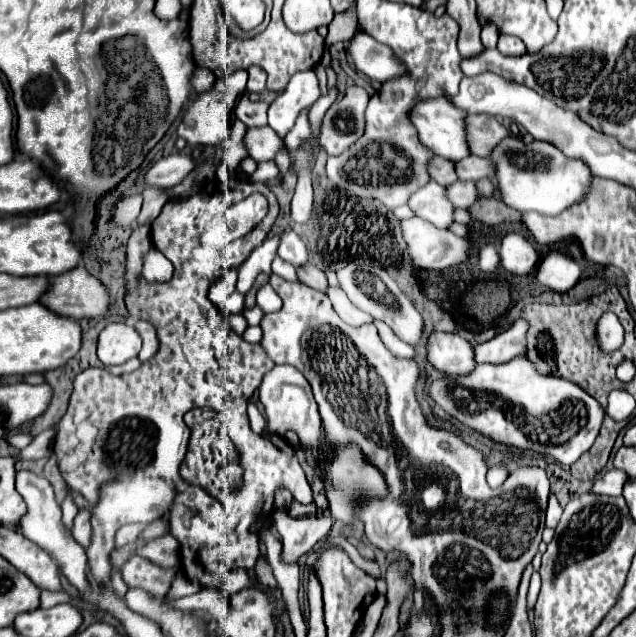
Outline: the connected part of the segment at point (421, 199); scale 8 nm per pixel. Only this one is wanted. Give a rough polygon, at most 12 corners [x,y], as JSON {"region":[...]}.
{"region":[[428,181],[410,195],[408,207],[446,229],[454,205],[442,185]]}

